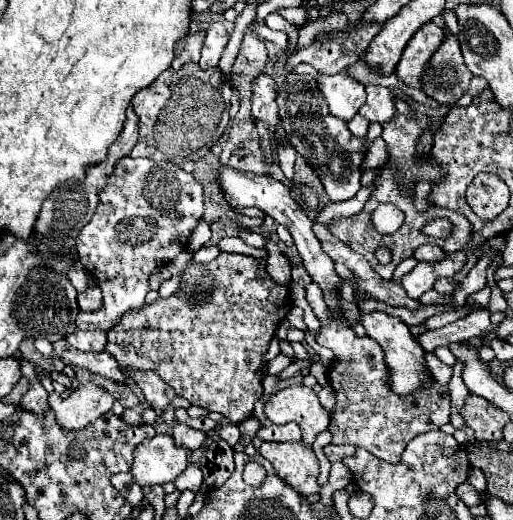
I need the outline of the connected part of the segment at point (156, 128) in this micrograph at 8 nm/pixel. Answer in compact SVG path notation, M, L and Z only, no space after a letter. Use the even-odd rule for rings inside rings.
M187 62L179 70L165 70L151 86L139 90L131 102L139 116L139 140L129 156L165 160L177 166L203 158L229 124L231 94L231 84L217 68L201 70L199 64Z

